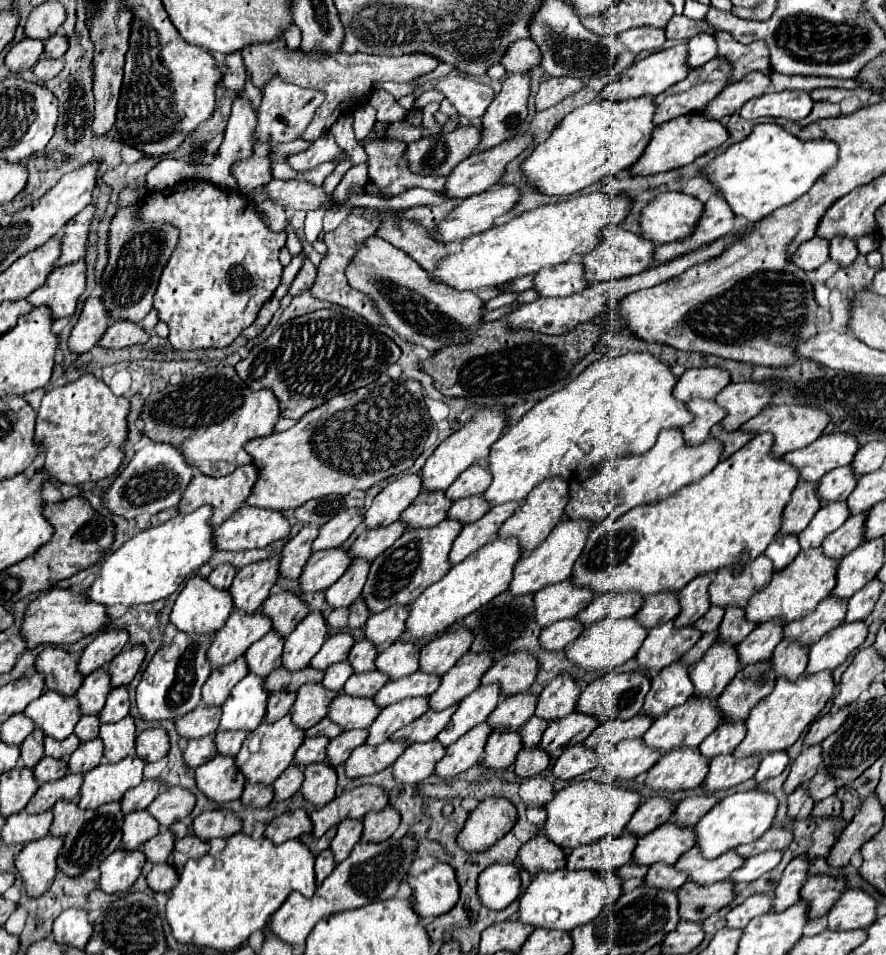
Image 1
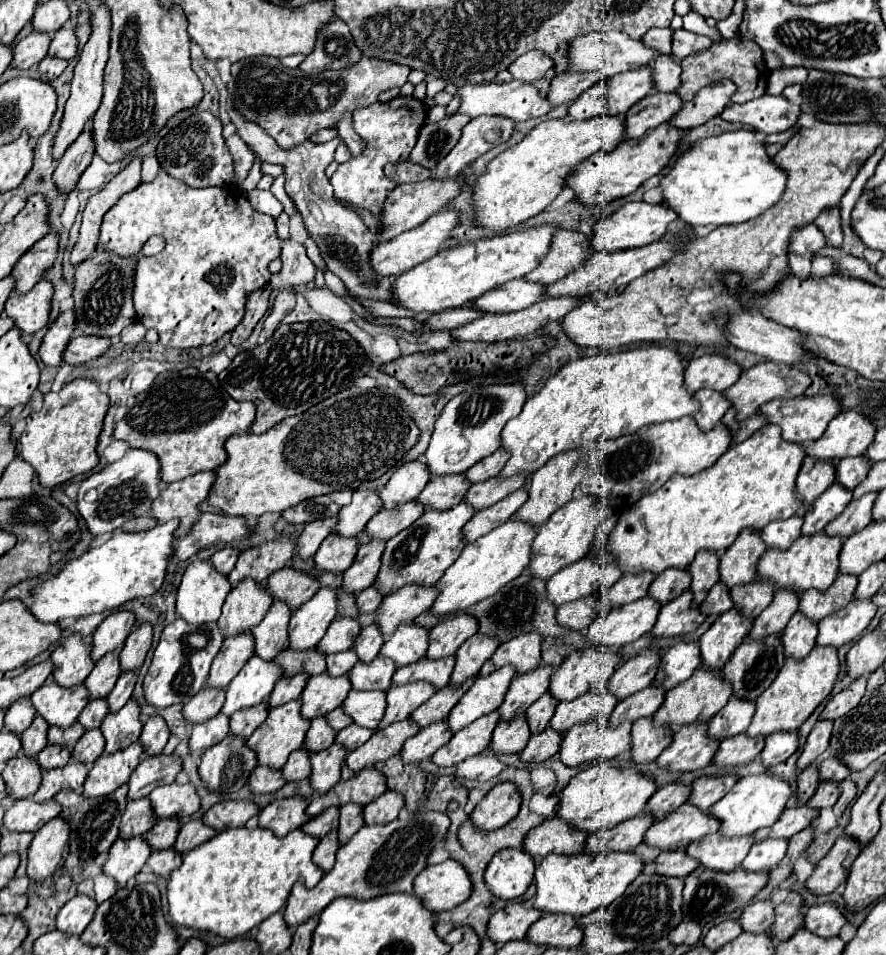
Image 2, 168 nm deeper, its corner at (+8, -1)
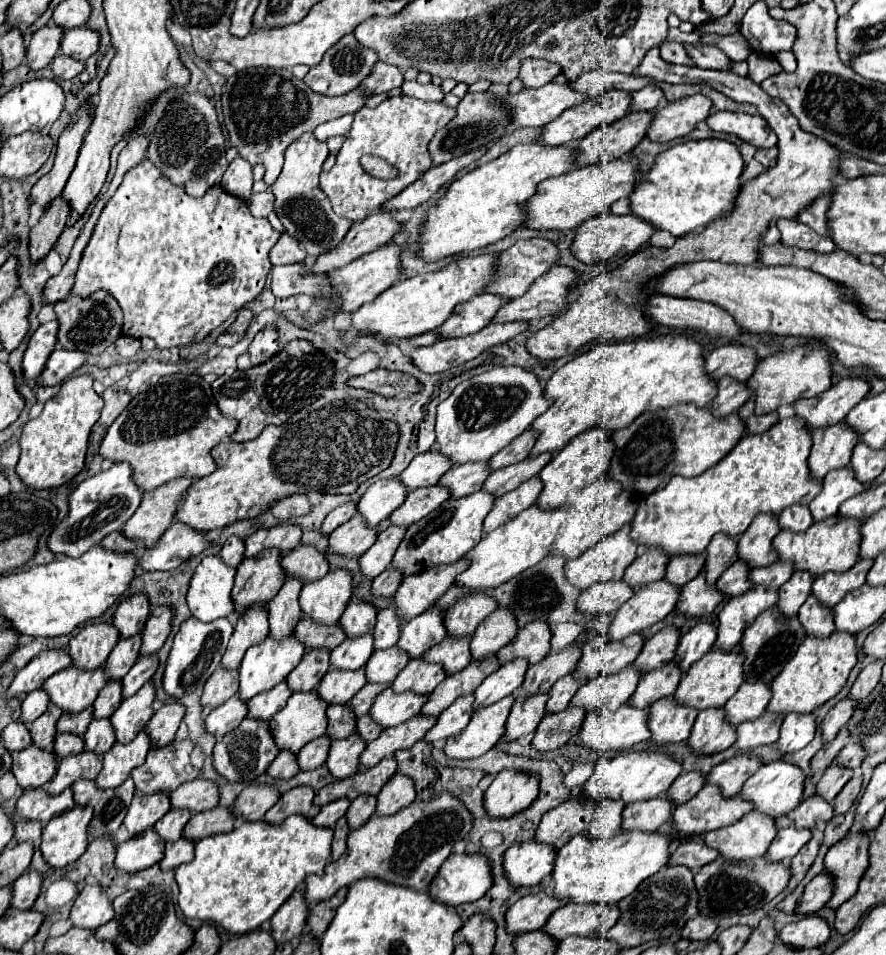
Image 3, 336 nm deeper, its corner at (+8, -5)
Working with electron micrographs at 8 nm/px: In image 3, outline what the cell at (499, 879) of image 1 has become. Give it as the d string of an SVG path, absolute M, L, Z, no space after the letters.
M535 840L513 844L503 856L503 876L513 888L535 886L551 874L553 858L555 850Z

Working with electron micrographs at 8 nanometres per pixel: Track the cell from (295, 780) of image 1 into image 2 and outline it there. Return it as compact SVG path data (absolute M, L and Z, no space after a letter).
M305 748L295 750L295 752L289 756L289 760L287 760L287 764L283 766L283 770L281 770L283 776L285 776L287 780L303 780L303 778L307 778L307 776L311 774L309 756L311 756L311 752L305 750Z

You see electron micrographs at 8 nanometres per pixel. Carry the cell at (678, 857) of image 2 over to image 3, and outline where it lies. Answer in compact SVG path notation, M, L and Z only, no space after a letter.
M697 838L685 840L683 844L677 846L677 850L669 856L667 866L687 866L689 870L697 870L709 862L713 862L717 858L715 850L709 850L705 844L697 842Z

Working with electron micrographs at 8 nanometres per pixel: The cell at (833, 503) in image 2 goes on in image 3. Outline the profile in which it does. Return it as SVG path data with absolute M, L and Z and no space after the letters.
M849 468L835 470L833 474L829 474L829 478L825 478L821 492L809 504L813 522L821 522L821 520L833 518L839 512L839 506L845 500L849 500L851 496L861 494L863 490L865 490L865 486L861 482L857 482L853 478L853 474L849 474Z

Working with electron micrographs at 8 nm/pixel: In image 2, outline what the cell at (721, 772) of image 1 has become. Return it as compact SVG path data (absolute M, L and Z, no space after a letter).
M743 734L721 740L721 746L715 754L715 764L721 768L733 768L751 762L765 746L765 738L745 738Z

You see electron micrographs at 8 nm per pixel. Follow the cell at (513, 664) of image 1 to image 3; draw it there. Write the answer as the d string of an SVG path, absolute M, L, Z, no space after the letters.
M531 622L517 632L513 642L497 652L497 660L499 664L509 664L515 658L525 658L529 664L541 662L549 654L549 640L549 628L543 622Z

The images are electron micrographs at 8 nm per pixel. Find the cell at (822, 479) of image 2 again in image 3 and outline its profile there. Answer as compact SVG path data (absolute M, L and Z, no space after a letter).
M841 422L829 428L813 430L813 448L809 454L811 478L823 480L831 470L845 468L855 444L857 434L849 434Z

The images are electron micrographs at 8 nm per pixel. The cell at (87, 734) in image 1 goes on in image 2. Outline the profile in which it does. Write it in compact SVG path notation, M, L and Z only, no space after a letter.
M97 698L97 700L91 700L85 710L79 714L79 722L85 730L91 730L91 728L99 728L103 718L109 714L109 704L105 702L105 698Z

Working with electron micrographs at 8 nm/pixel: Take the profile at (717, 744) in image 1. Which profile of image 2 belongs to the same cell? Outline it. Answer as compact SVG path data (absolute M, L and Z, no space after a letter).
M731 696L729 702L709 722L709 736L723 740L745 732L745 726L749 726L753 718L753 706L755 702L751 700Z

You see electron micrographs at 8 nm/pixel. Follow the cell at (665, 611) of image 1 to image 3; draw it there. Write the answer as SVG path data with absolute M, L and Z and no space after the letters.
M697 554L697 558L671 558L665 570L665 580L671 582L673 586L683 588L683 584L697 578L703 564L705 564L705 558L701 554Z

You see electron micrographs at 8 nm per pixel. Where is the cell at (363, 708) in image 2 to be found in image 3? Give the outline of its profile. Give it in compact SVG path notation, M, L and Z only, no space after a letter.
M387 688L375 696L369 708L369 716L379 726L391 728L417 716L425 698L427 696L419 696L419 694L393 694L393 690Z

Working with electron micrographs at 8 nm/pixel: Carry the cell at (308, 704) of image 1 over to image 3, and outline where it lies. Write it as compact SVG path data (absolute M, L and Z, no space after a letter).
M329 670L315 690L325 704L347 704L365 684L365 670Z

